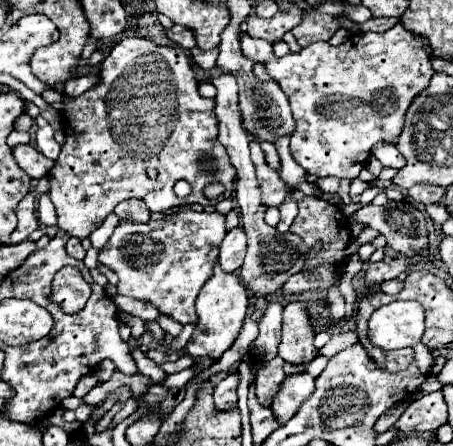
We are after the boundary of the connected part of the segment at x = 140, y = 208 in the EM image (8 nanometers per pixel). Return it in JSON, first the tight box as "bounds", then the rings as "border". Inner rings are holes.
{"bounds":[114,199,150,222],"border":[[[140,199],[122,201],[116,206],[114,212],[120,220],[132,220],[132,222],[148,222],[150,220],[150,210]]]}

